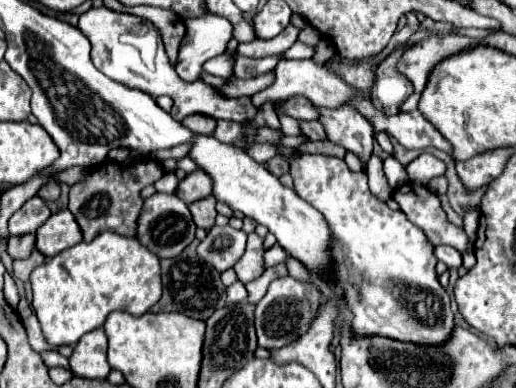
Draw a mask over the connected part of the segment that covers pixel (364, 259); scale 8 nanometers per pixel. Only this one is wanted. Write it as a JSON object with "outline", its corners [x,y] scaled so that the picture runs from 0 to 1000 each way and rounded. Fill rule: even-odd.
{"outline":[[[548,376],[541,381],[541,402],[560,418],[572,500],[626,552],[634,582],[641,588],[641,608],[649,608],[649,629],[641,629],[641,655],[649,660],[649,691],[641,691],[641,742],[672,763],[672,794],[684,804],[684,851],[696,866],[734,861],[824,892],[859,887],[870,871],[882,830],[870,789],[870,763],[843,706],[847,665],[839,660],[839,634],[828,629],[820,598],[797,577],[777,541],[758,541],[742,515],[719,500],[711,448],[703,438],[676,438],[661,407],[587,397],[576,381]]]}

